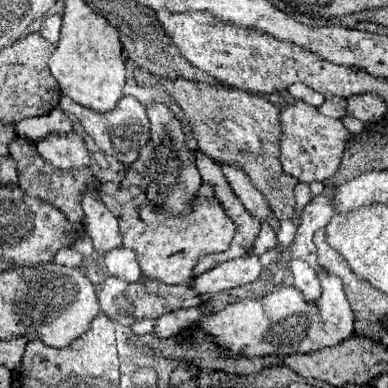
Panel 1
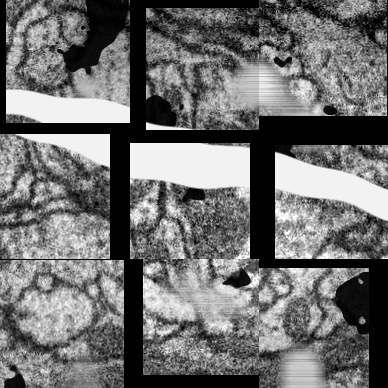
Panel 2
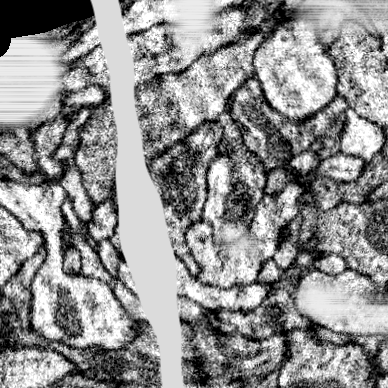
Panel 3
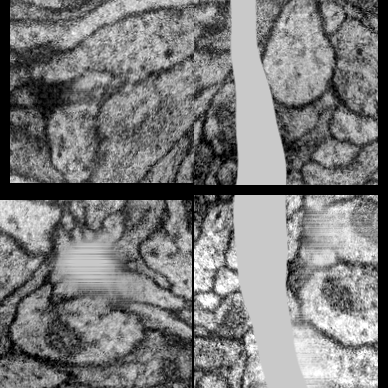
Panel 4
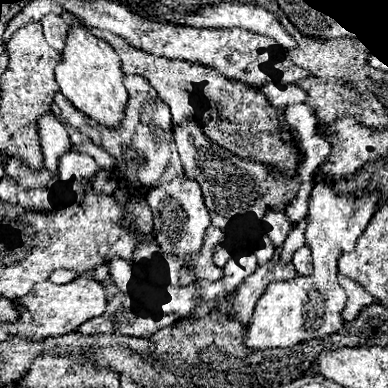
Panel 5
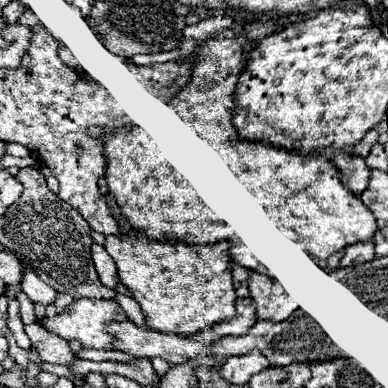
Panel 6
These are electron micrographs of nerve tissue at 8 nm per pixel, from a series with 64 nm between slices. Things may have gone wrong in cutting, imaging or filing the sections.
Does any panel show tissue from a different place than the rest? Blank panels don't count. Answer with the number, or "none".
6

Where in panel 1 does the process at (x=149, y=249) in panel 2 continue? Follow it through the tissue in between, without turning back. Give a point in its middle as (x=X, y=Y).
(x=168, y=165)

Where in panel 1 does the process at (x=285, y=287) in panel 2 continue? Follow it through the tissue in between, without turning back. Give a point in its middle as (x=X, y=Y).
(x=306, y=278)

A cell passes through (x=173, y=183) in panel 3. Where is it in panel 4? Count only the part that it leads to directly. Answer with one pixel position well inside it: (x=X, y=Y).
(x=145, y=209)

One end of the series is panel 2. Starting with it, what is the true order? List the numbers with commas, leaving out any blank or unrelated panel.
2, 5, 3, 4, 1

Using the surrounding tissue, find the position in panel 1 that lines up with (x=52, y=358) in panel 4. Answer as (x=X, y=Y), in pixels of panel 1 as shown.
(x=308, y=345)

